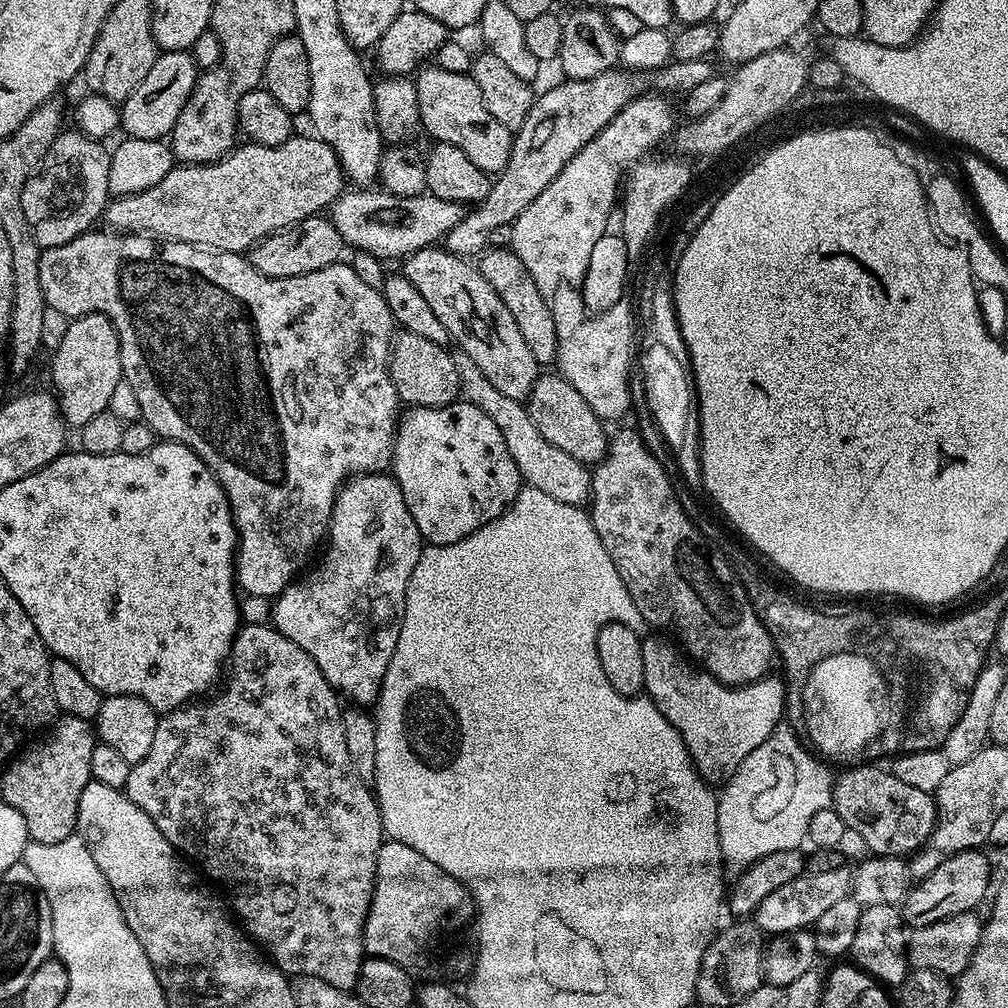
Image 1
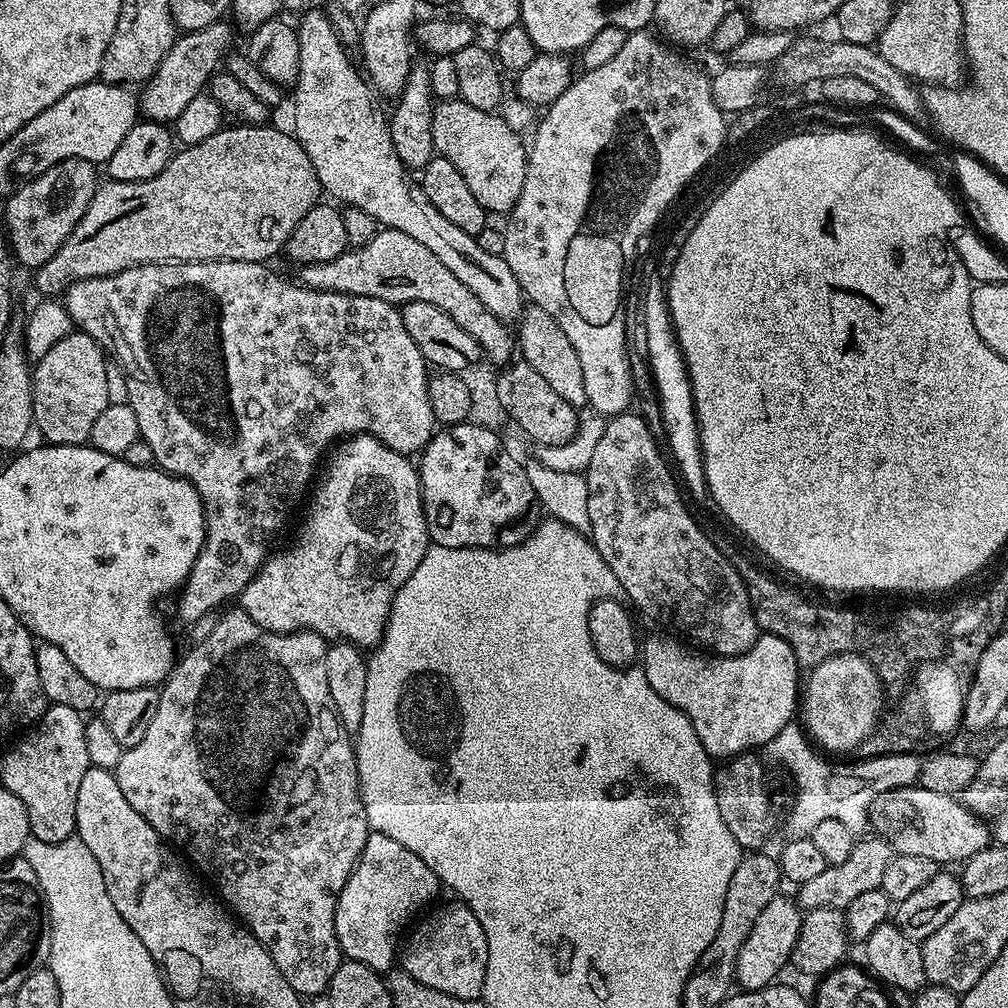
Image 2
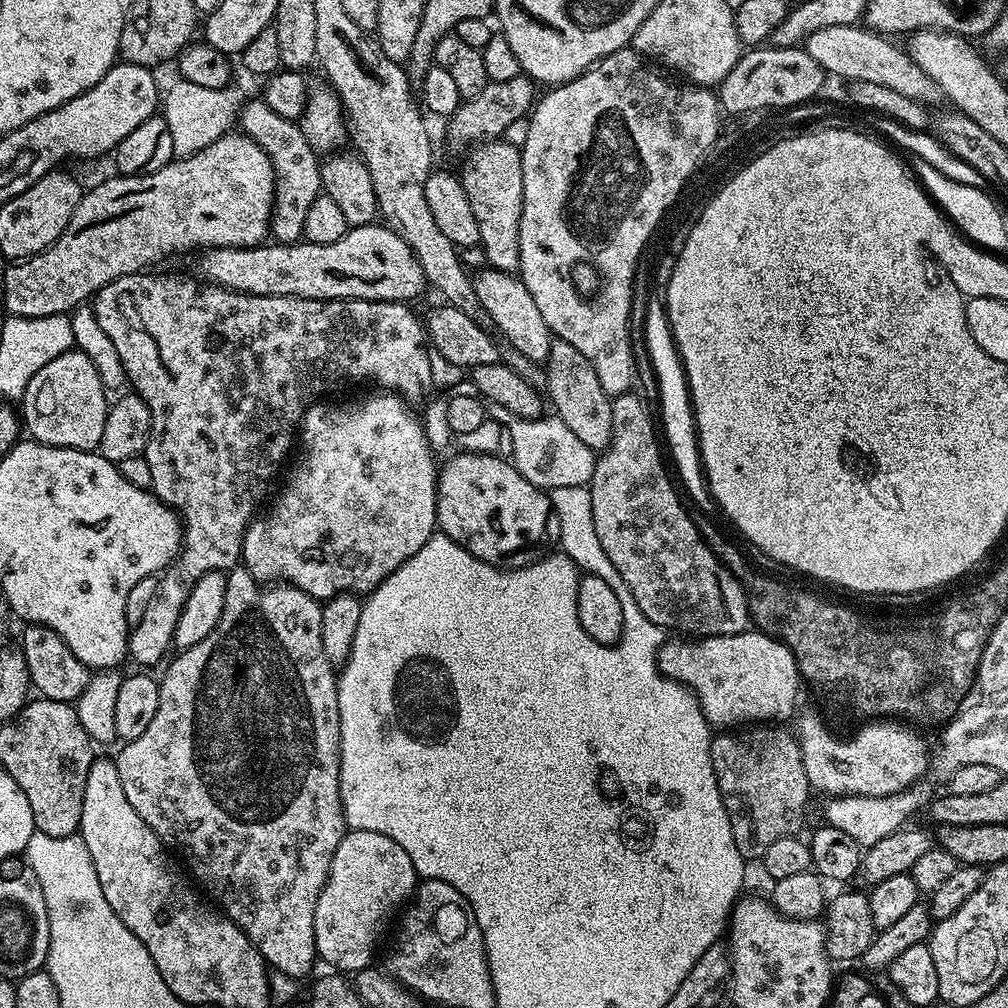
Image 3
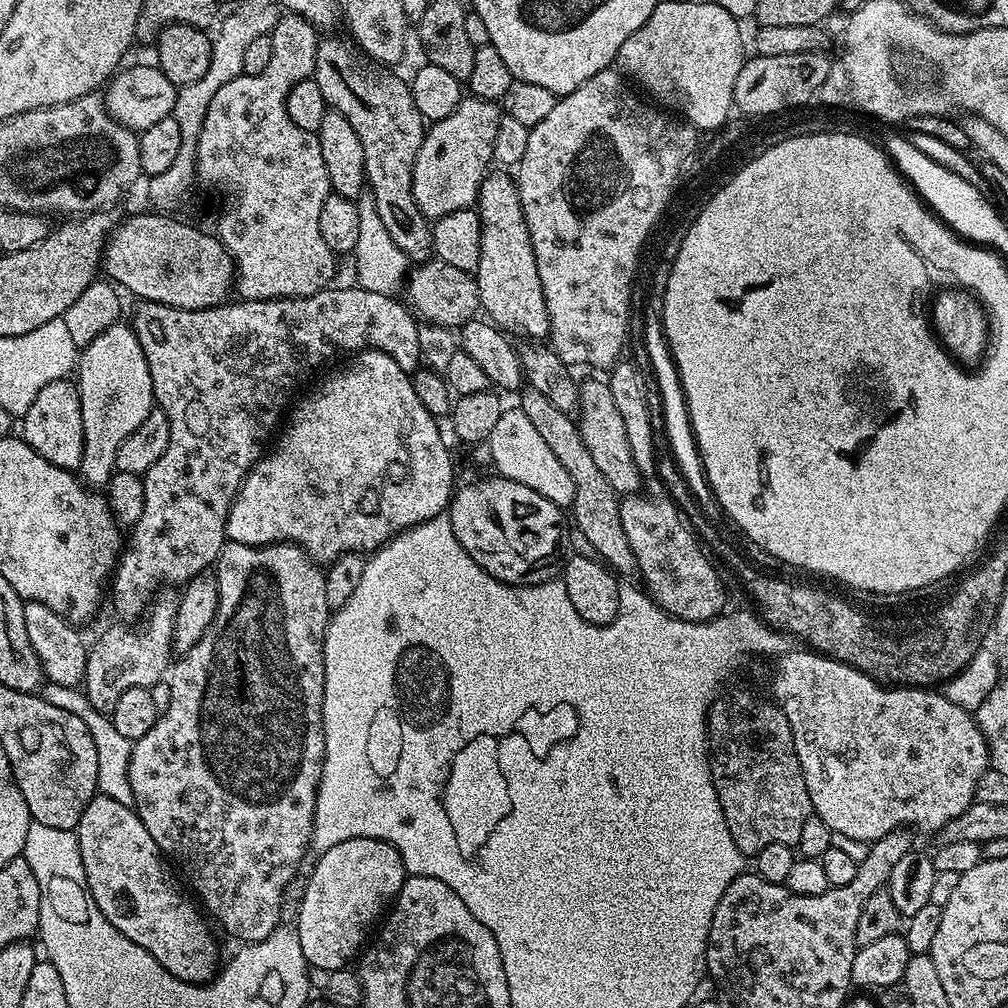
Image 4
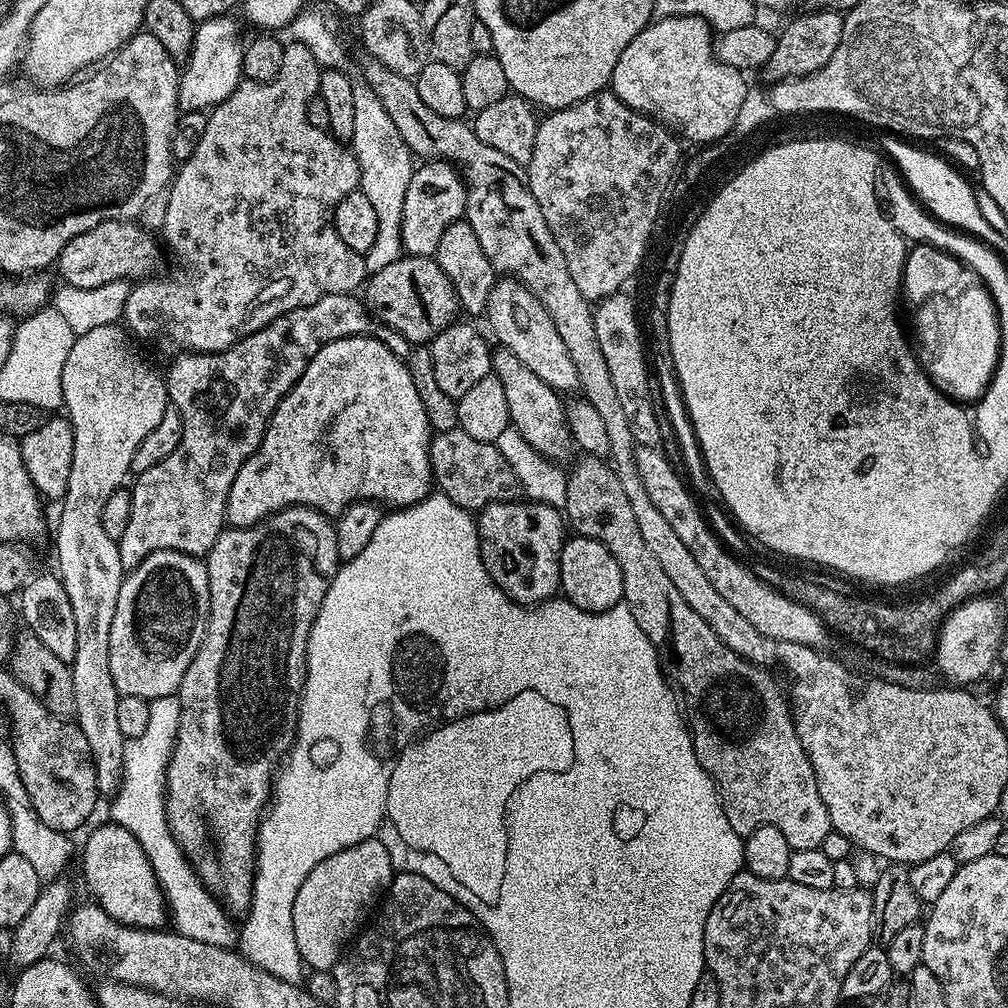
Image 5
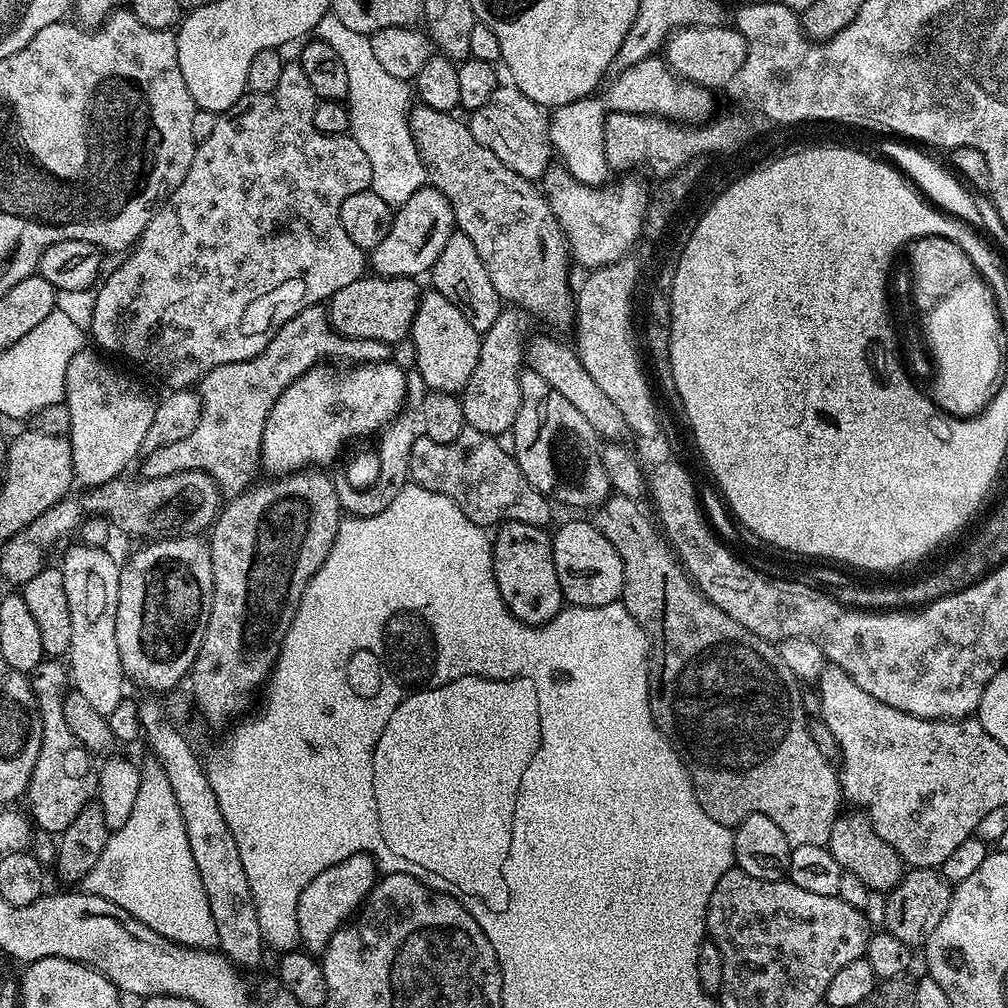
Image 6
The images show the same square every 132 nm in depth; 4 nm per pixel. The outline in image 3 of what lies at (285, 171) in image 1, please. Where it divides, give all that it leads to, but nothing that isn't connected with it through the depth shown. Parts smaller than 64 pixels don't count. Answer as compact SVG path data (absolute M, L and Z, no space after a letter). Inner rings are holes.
M239 130L227 132L218 142L210 142L206 150L198 150L198 154L190 154L173 158L162 170L154 174L145 176L122 176L112 174L109 180L104 180L101 184L96 184L92 189L85 191L78 202L78 210L74 210L74 218L62 230L58 242L54 242L52 247L36 256L30 256L27 260L17 260L9 263L8 269L4 272L4 308L8 316L25 316L26 318L42 318L50 314L68 314L81 307L85 302L91 301L102 286L114 282L123 276L134 276L145 271L147 264L156 264L159 260L164 260L167 256L172 256L175 252L192 252L197 250L207 250L209 248L255 248L256 245L265 243L269 239L272 226L272 213L276 202L276 175L272 169L270 158L258 142L254 142Z

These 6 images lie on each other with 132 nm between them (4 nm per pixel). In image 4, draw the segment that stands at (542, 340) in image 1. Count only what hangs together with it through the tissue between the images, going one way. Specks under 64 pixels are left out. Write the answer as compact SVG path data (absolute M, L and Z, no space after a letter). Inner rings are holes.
M588 380L579 385L580 407L578 423L582 442L586 442L586 450L594 458L598 470L610 486L614 486L617 494L636 494L641 491L642 473L634 462L634 454L630 454L630 442L626 439L626 426L622 422L622 414L618 414L618 405L614 403L614 394L607 383L601 380Z

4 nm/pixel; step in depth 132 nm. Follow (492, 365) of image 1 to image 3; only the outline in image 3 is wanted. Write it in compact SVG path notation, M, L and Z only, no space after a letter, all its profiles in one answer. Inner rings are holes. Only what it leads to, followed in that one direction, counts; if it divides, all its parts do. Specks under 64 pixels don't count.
M383 223L349 228L338 242L265 242L255 248L201 251L199 275L205 281L251 296L297 296L303 300L398 300L412 302L426 289L414 250Z

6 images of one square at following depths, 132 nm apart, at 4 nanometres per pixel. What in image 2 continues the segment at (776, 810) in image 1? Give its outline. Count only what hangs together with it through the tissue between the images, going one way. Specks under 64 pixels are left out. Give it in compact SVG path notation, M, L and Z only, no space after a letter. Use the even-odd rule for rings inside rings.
M796 722L785 726L768 743L766 752L792 775L796 783L796 797L792 800L792 813L788 816L788 828L793 837L811 837L814 826L818 826L818 822L826 822L826 818L838 818L838 822L846 822L852 832L863 833L863 828L867 829L870 824L874 798L895 788L913 787L920 779L922 763L921 757L916 754L894 754L840 762L844 764L831 768L823 760L825 757L810 743L804 728Z

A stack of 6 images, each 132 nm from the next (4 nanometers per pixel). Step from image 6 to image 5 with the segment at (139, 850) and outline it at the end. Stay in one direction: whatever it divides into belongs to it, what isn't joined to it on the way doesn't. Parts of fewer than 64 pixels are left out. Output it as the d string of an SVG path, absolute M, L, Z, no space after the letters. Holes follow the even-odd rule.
M177 695L156 698L149 701L149 724L139 738L124 741L123 778L120 789L110 800L109 819L134 834L143 852L154 868L160 888L164 891L165 901L175 931L184 937L192 937L198 942L207 942L212 946L233 947L236 928L224 906L201 882L200 876L192 864L185 858L169 828L165 816L164 792L165 770L172 756L176 741L178 719L181 718L181 704Z

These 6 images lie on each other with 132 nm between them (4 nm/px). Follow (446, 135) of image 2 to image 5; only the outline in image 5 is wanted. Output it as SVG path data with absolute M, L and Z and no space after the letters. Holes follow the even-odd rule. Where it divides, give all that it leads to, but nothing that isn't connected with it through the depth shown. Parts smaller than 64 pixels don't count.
M497 279L490 290L487 320L493 334L500 339L497 340L499 347L508 348L510 354L515 354L532 373L538 374L546 386L561 394L575 393L579 389L578 369L574 367L550 314L546 314L546 306L542 306L542 302L538 302L538 298L534 298L532 291L520 280Z

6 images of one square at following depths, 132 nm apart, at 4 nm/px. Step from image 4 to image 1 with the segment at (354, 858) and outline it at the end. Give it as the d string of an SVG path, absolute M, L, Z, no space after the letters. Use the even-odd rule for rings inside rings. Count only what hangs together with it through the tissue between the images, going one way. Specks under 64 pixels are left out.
M385 839L383 846L378 850L378 866L376 867L376 885L372 891L372 905L368 911L368 917L364 923L364 951L369 957L377 956L383 960L389 960L395 964L401 964L409 970L415 969L415 964L420 964L428 956L428 947L439 938L443 932L452 932L455 928L460 928L468 919L473 919L474 905L472 896L466 890L466 886L462 886L450 874L446 874L446 870L441 870L439 866L434 866L434 862L430 862L430 858L418 854L418 850L406 846L406 842L398 842L397 840Z

